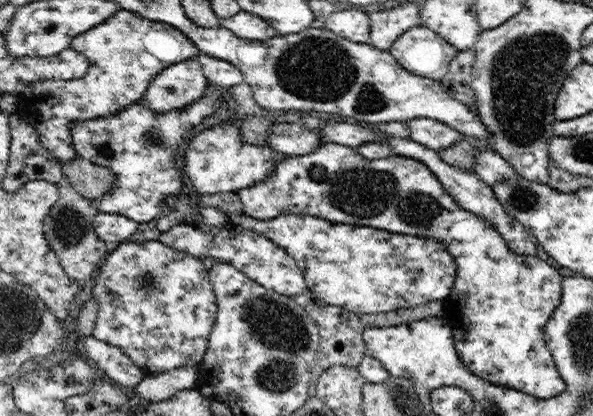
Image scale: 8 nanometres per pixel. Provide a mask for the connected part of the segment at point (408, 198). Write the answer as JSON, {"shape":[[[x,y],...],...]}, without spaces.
{"shape":[[[320,142],[318,148],[310,154],[304,156],[286,156],[284,160],[279,161],[276,168],[271,172],[271,175],[264,181],[244,189],[236,191],[238,198],[243,204],[243,213],[246,216],[254,219],[269,220],[280,215],[310,215],[314,217],[324,218],[328,222],[336,222],[337,224],[359,225],[364,227],[371,227],[376,229],[383,229],[392,233],[402,233],[404,235],[414,235],[424,239],[432,238],[440,243],[443,243],[447,250],[453,255],[456,262],[456,281],[454,287],[449,293],[448,297],[443,300],[443,316],[442,319],[448,323],[453,331],[453,338],[455,341],[455,348],[458,352],[458,357],[464,362],[464,365],[476,376],[490,381],[492,383],[512,387],[518,389],[528,395],[539,397],[540,399],[548,399],[549,397],[556,397],[565,389],[564,380],[561,378],[554,358],[550,350],[546,347],[545,327],[554,313],[554,310],[560,305],[562,297],[562,275],[550,266],[546,261],[540,260],[536,255],[518,255],[514,253],[509,247],[500,232],[493,226],[491,221],[486,220],[483,216],[478,216],[466,209],[460,208],[451,195],[445,192],[444,186],[440,184],[440,180],[434,176],[432,170],[424,164],[424,162],[417,161],[412,157],[396,156],[391,154],[384,161],[369,161],[364,158],[357,149],[348,148],[346,145],[340,145],[332,142]]]}

